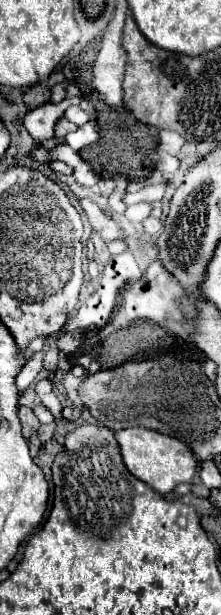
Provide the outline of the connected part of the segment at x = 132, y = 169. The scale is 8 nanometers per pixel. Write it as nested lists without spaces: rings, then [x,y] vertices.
[[[110,110],[104,112],[102,118],[98,118],[100,126],[100,138],[92,146],[80,150],[80,158],[90,164],[90,168],[100,176],[100,178],[112,178],[114,174],[126,174],[132,180],[146,178],[152,174],[152,166],[148,156],[148,150],[152,150],[158,144],[158,130],[146,124],[136,122],[126,110]]]

